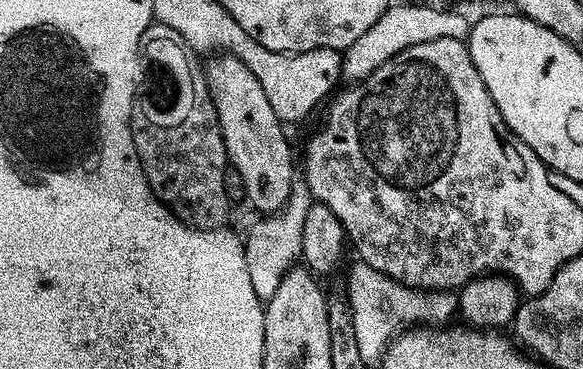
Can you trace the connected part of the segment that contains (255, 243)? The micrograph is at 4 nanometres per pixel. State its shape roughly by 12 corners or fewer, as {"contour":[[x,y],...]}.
{"contour":[[296,174],[275,214],[244,236],[256,296],[272,298],[301,257],[313,201]]}

